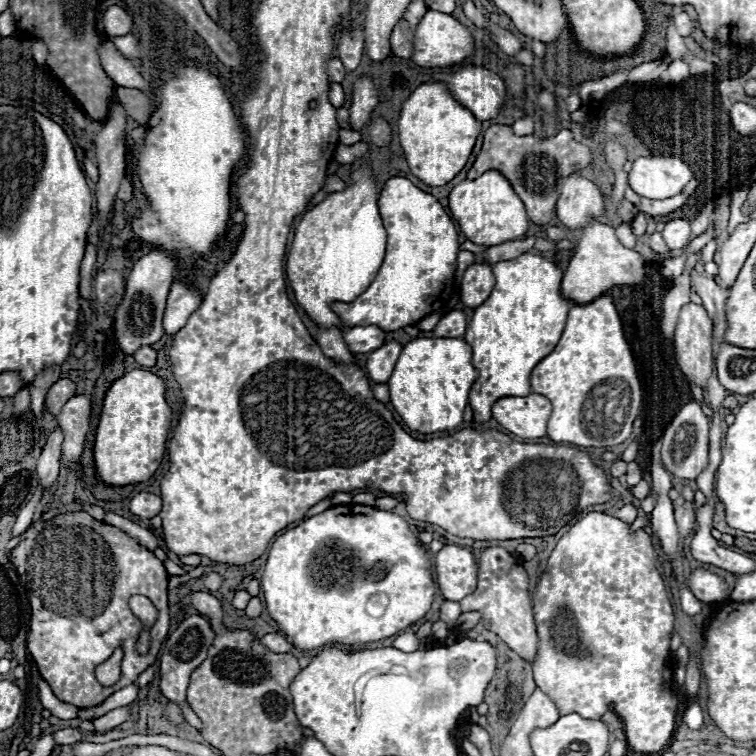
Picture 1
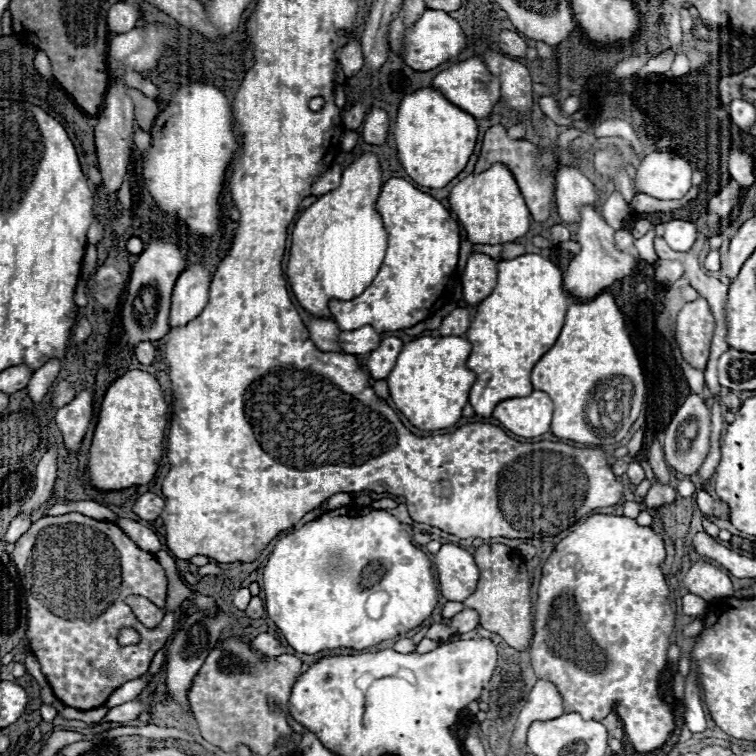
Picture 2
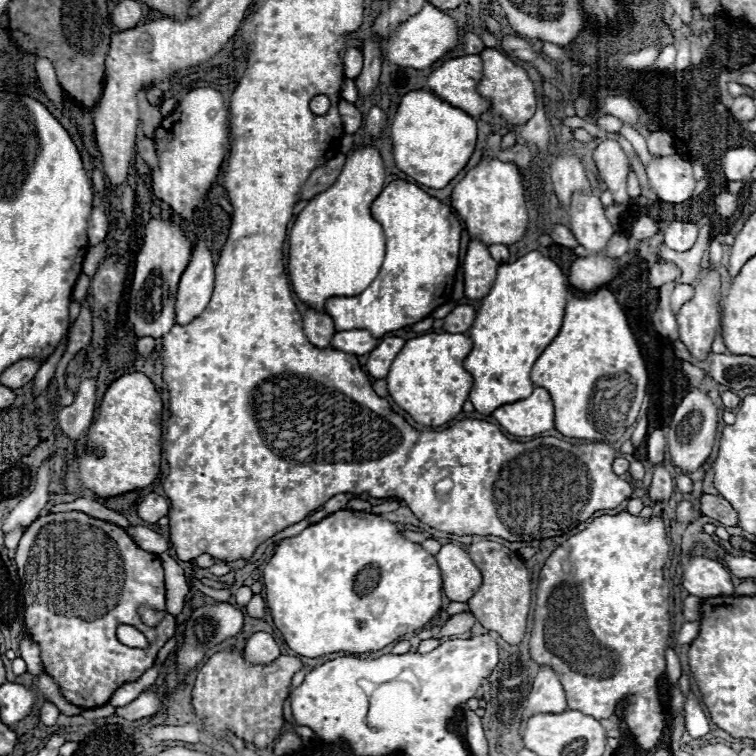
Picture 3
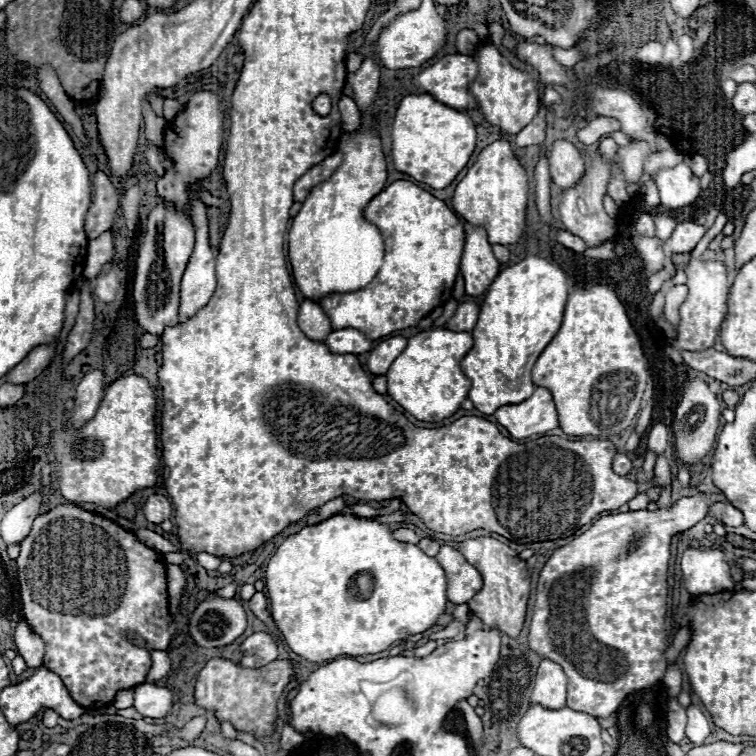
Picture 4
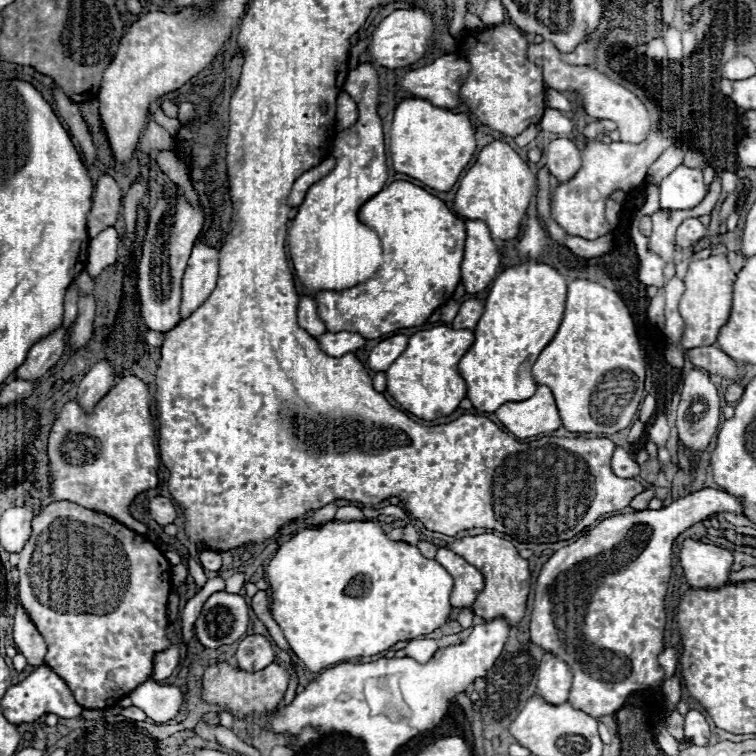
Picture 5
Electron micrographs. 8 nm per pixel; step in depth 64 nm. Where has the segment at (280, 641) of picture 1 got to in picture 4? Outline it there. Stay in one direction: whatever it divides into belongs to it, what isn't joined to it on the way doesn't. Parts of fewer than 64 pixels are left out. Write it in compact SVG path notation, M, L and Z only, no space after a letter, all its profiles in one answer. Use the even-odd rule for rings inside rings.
M256 632L240 644L240 664L246 668L262 668L274 662L276 656L278 656L278 648L270 634Z

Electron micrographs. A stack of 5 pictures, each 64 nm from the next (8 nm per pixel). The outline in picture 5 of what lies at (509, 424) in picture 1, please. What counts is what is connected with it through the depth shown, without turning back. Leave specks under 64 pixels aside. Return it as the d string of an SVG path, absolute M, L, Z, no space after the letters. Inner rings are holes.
M538 386L536 394L522 402L506 402L496 410L498 420L516 436L530 438L562 426L550 388Z

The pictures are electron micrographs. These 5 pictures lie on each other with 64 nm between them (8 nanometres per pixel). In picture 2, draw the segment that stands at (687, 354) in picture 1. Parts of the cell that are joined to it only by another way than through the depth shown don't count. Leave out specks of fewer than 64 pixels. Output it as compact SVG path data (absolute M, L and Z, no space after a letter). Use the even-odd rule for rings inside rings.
M698 296L694 302L686 302L676 316L676 342L680 344L684 360L704 370L710 356L710 340L716 320L710 312L706 298Z

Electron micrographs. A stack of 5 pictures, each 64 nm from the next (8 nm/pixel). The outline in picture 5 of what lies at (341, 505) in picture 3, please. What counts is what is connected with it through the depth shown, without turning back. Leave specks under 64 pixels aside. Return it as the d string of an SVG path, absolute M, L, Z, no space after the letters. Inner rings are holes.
M328 504L328 506L324 506L324 508L316 510L316 512L312 512L312 516L310 516L310 524L314 524L314 526L320 526L320 524L326 524L326 522L330 522L330 520L334 518L336 510L338 510L338 506L336 506L336 504Z

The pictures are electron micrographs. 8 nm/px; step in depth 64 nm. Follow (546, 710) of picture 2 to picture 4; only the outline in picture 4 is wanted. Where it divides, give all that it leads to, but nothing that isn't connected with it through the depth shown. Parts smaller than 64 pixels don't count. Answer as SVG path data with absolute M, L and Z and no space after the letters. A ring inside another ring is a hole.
M544 658L538 668L536 686L532 690L532 702L542 704L544 708L558 710L560 706L566 706L566 686L568 678L562 666Z

